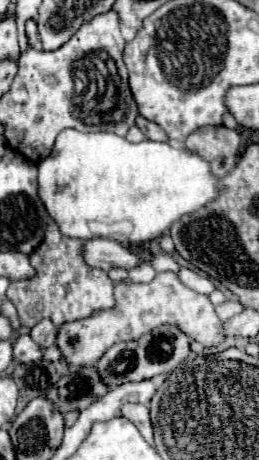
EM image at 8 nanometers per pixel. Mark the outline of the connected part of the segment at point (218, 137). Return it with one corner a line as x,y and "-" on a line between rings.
201,127
199,131
193,131
185,141
185,149
199,155
205,161
209,161
211,173
219,179
235,167
239,145
241,145
239,133
231,131
227,127
225,127
225,131
223,131
223,127
221,129

